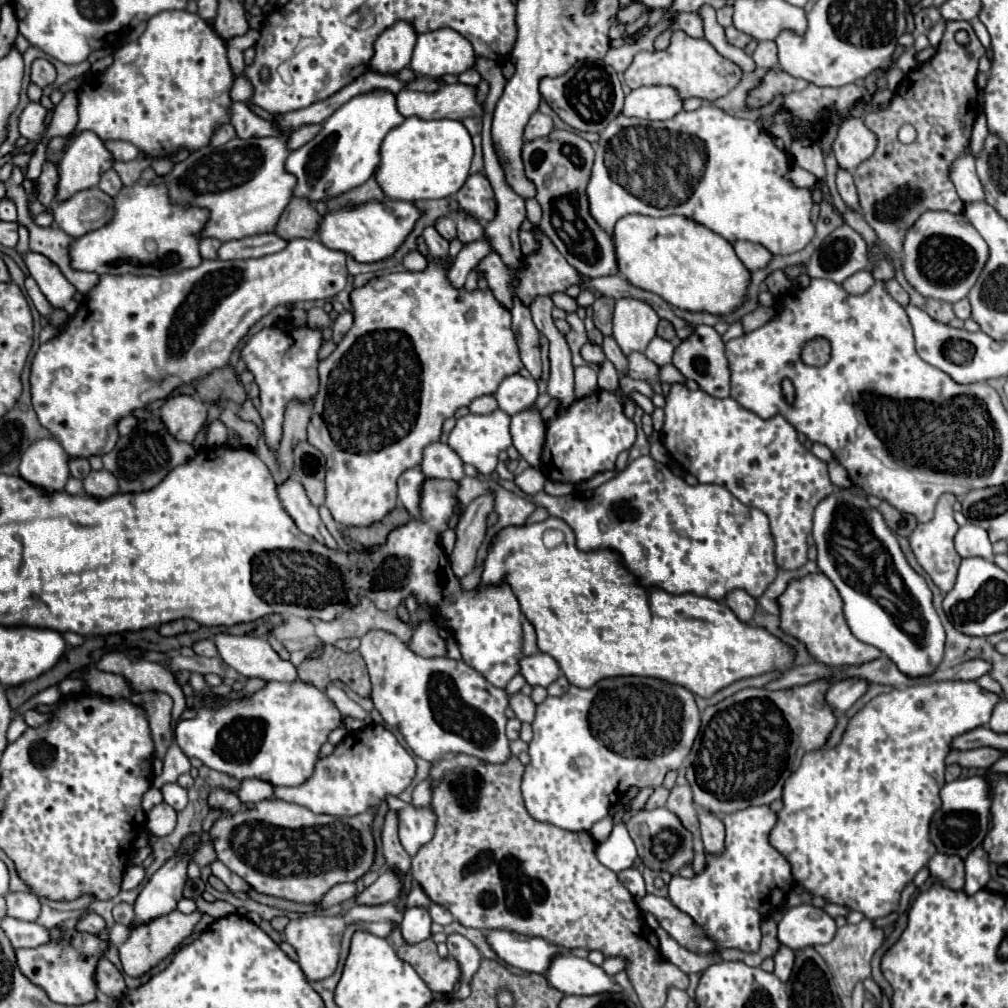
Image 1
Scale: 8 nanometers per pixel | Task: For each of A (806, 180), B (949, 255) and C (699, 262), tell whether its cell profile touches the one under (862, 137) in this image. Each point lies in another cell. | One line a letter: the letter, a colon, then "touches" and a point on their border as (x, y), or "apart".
A: apart
B: apart
C: apart

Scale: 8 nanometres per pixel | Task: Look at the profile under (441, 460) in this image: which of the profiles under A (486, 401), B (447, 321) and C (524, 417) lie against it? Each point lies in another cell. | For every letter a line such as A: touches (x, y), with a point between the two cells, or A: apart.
A: apart
B: touches (424, 448)
C: apart

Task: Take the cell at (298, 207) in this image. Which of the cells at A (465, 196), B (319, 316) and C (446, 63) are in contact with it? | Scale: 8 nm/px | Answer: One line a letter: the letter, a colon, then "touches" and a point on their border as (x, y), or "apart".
A: apart
B: apart
C: apart

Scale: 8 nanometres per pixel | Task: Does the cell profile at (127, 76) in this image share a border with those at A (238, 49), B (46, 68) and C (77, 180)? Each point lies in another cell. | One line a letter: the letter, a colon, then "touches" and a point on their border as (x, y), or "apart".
A: touches (228, 60)
B: apart
C: touches (93, 132)

